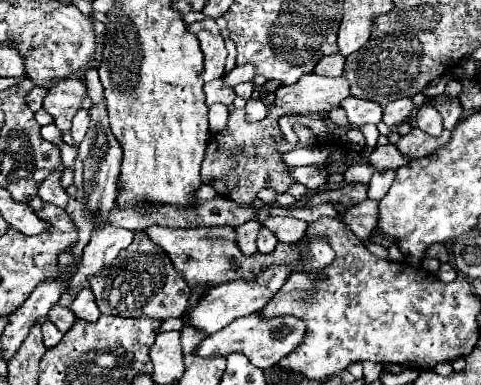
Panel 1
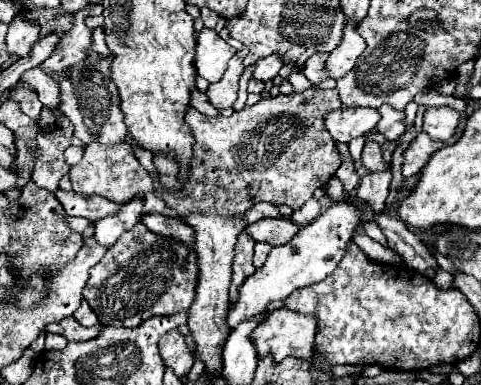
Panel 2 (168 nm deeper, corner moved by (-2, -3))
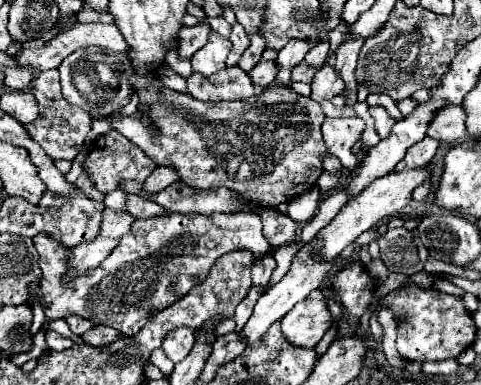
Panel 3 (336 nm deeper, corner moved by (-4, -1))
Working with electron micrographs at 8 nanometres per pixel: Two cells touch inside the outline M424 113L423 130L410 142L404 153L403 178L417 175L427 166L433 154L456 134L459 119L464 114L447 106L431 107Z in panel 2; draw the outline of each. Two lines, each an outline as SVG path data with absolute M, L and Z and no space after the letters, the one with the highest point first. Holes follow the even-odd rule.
M447 106L431 107L424 113L422 131L425 131L434 141L442 141L444 144L456 134L459 119L464 114Z
M425 131L417 134L416 139L410 142L410 146L404 153L403 178L420 173L427 166L427 162L433 154L444 146L442 141L434 141Z

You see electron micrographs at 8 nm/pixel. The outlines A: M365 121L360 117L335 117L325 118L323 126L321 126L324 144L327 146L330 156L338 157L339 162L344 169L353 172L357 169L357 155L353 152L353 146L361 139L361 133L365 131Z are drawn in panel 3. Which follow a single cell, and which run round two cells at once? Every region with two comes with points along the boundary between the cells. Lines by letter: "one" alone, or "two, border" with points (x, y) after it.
A: one

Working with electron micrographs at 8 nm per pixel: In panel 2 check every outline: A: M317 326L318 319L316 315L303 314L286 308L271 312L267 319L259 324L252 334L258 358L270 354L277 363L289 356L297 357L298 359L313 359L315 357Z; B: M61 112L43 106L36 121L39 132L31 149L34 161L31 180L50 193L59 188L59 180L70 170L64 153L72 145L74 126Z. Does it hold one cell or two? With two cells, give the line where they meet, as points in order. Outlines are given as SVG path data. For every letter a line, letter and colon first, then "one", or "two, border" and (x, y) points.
A: one
B: one

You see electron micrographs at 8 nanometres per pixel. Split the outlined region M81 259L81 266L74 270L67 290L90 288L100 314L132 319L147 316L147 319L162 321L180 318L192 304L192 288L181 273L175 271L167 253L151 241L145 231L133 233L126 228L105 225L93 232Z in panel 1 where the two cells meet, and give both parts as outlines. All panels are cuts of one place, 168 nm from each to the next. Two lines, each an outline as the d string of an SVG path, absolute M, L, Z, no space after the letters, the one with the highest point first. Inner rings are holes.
M105 225L101 230L94 231L90 242L82 250L81 266L79 266L79 269L74 270L74 275L71 281L68 282L67 290L76 291L90 288L90 279L95 275L104 273L114 263L119 252L133 243L133 239L135 239L135 234L131 230L126 230L126 228Z
M135 231L133 243L123 248L114 263L104 273L90 279L90 289L95 296L100 314L120 318L139 318L165 320L180 318L192 304L192 288L183 280L180 272L175 271L169 256L151 241L145 231Z

